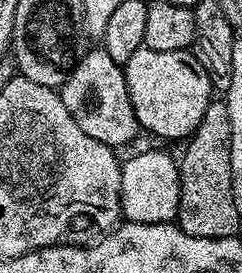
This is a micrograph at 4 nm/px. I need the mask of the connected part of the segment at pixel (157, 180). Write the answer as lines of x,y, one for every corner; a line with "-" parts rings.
160,149
136,153
120,167
122,191
120,212
125,222
134,224
166,224
175,222
180,211
180,166
175,156

